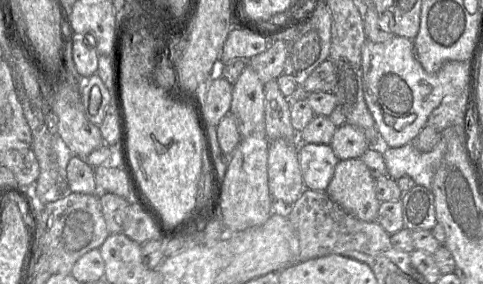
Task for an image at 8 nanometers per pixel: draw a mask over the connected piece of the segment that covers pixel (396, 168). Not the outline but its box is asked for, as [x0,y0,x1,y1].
[370,138,447,190]

